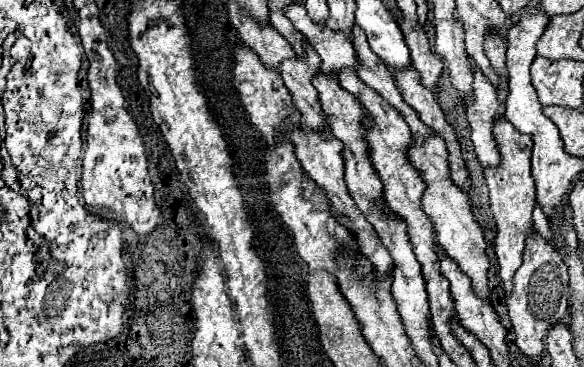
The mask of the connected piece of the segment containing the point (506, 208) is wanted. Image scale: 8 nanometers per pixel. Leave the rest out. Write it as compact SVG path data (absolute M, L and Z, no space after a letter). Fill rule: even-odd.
M500 118L494 126L498 150L502 156L502 162L498 168L488 168L484 172L486 184L490 188L490 212L496 222L496 238L494 238L494 250L498 256L498 274L502 280L502 288L508 296L508 290L512 288L512 276L522 264L522 252L526 246L526 238L530 230L534 228L532 210L534 210L534 180L530 172L530 154L532 154L532 140L528 134L520 134L506 118Z

